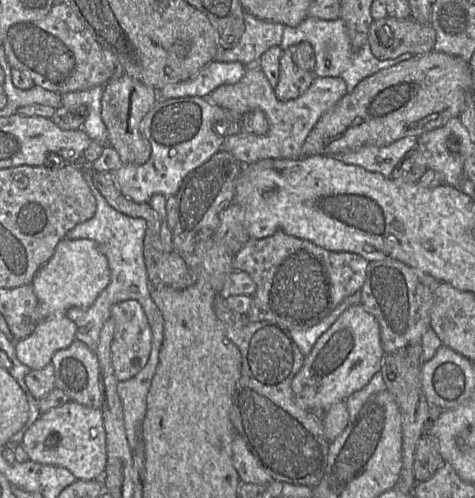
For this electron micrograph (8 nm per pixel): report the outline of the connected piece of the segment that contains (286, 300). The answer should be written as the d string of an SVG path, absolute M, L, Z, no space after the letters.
M277 232L262 239L250 238L234 256L232 267L248 273L256 285L248 318L269 321L291 331L316 325L344 299L361 291L369 264L358 254L329 251L308 240Z

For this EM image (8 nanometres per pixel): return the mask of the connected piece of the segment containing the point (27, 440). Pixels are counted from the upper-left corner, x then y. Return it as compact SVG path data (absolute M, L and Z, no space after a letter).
M75 401L41 414L27 430L21 445L29 459L43 464L63 466L79 480L102 479L107 464L106 431L102 409Z

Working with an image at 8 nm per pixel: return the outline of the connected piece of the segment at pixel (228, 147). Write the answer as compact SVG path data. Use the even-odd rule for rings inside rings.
M257 64L247 65L244 76L236 83L224 84L216 88L209 100L228 110L234 119L253 110L262 110L268 120L268 131L256 134L240 130L226 138L222 149L231 153L242 165L252 164L263 159L298 159L302 146L319 119L334 107L347 94L346 83L339 77L315 77L312 85L300 97L281 101L276 97L266 75Z

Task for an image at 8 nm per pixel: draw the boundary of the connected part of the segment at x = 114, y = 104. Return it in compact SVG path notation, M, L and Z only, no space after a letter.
M127 73L112 78L104 85L101 100L101 116L108 132L108 144L120 156L122 164L145 163L151 153L151 145L142 134L142 121L158 100L158 92Z

